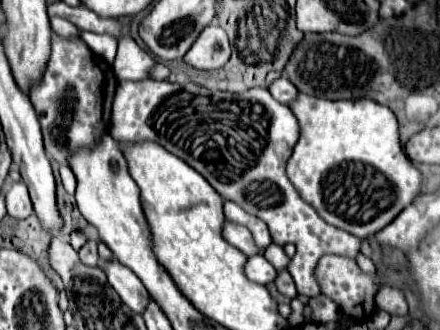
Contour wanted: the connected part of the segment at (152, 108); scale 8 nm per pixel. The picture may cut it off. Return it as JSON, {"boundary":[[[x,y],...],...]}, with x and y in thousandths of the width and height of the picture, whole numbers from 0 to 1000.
{"boundary":[[[348,239],[270,245],[257,300],[248,409],[270,433],[348,427],[375,445],[384,464],[402,470],[407,482],[430,494],[443,518],[452,518],[507,603],[534,609],[557,639],[593,658],[611,682],[616,718],[630,742],[666,736],[675,748],[675,767],[657,797],[657,827],[670,845],[680,894],[720,900],[730,888],[730,864],[716,839],[716,815],[734,773],[780,773],[807,785],[820,767],[825,724],[734,670],[730,652],[711,633],[711,621],[702,621],[657,548],[648,506],[657,470],[666,464],[666,445],[680,427],[684,391],[666,336],[652,318],[639,318],[630,300],[620,300],[620,288],[598,264],[580,264],[557,282],[511,282],[511,276],[475,276],[443,252],[402,258],[402,252],[348,245]]]}

